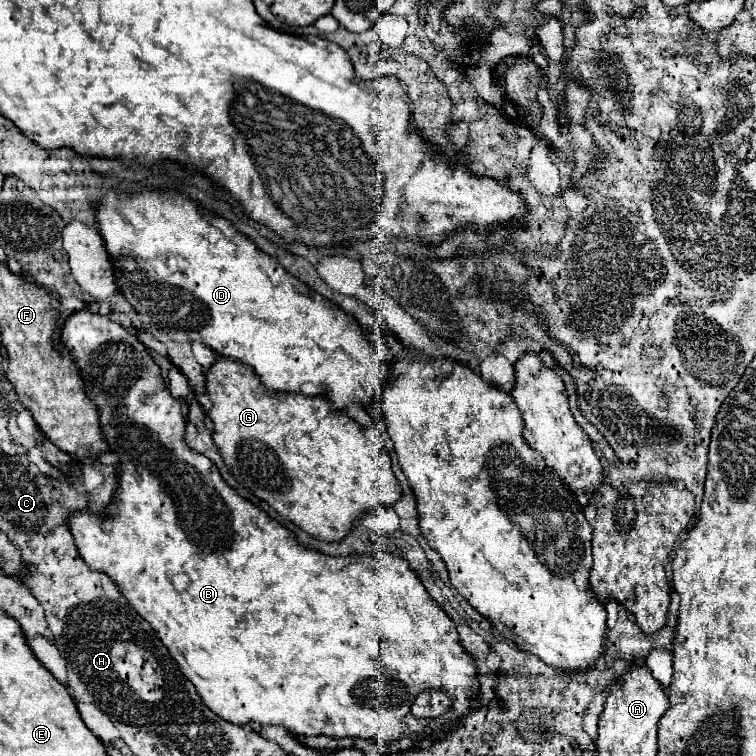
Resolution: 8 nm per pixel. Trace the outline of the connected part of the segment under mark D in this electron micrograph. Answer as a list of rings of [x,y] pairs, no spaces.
[[[108,192],[96,208],[96,220],[110,252],[118,286],[146,322],[184,332],[192,342],[202,342],[220,356],[252,366],[272,392],[326,396],[332,408],[340,412],[346,412],[350,404],[372,414],[378,410],[382,388],[394,362],[392,350],[384,344],[372,344],[362,336],[354,316],[288,274],[274,258],[260,252],[252,240],[232,228],[228,220],[202,214],[186,196],[158,192],[142,192],[138,196]]]

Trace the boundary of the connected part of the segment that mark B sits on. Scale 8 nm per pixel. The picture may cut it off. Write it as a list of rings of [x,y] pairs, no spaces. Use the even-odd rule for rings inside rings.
[[[86,308],[66,318],[62,332],[60,332],[62,344],[72,352],[72,358],[76,366],[82,372],[82,378],[86,382],[86,394],[88,398],[98,406],[100,420],[102,420],[102,432],[112,448],[120,456],[120,476],[118,476],[118,488],[114,502],[108,508],[108,518],[100,518],[94,512],[76,512],[70,518],[70,530],[76,540],[78,552],[84,558],[84,562],[98,572],[108,574],[116,586],[120,586],[120,592],[128,598],[132,608],[154,628],[154,632],[160,636],[160,640],[168,646],[170,656],[176,660],[182,674],[194,684],[204,704],[216,712],[226,722],[234,722],[238,726],[246,726],[250,722],[258,722],[260,726],[282,726],[288,732],[296,736],[332,736],[332,738],[362,738],[362,740],[376,740],[378,744],[388,744],[392,740],[404,738],[404,736],[416,736],[416,738],[436,738],[438,732],[452,728],[450,724],[462,720],[470,712],[470,702],[476,698],[480,684],[478,684],[478,668],[476,662],[472,662],[472,656],[460,646],[460,638],[456,632],[454,622],[436,606],[436,602],[430,598],[430,594],[424,590],[422,582],[412,574],[408,562],[404,558],[396,558],[392,554],[374,554],[374,556],[346,556],[346,558],[332,558],[316,550],[302,548],[288,528],[272,520],[264,510],[254,506],[252,502],[244,500],[234,488],[230,488],[218,468],[202,454],[196,454],[188,448],[184,442],[184,430],[186,420],[182,416],[180,400],[170,394],[166,388],[160,368],[148,354],[148,348],[132,336],[126,328],[122,328],[118,322],[112,322],[108,316],[92,314]],[[422,690],[442,690],[450,696],[454,708],[440,716],[438,720],[422,722],[410,714],[410,706],[416,700],[416,696]]]

